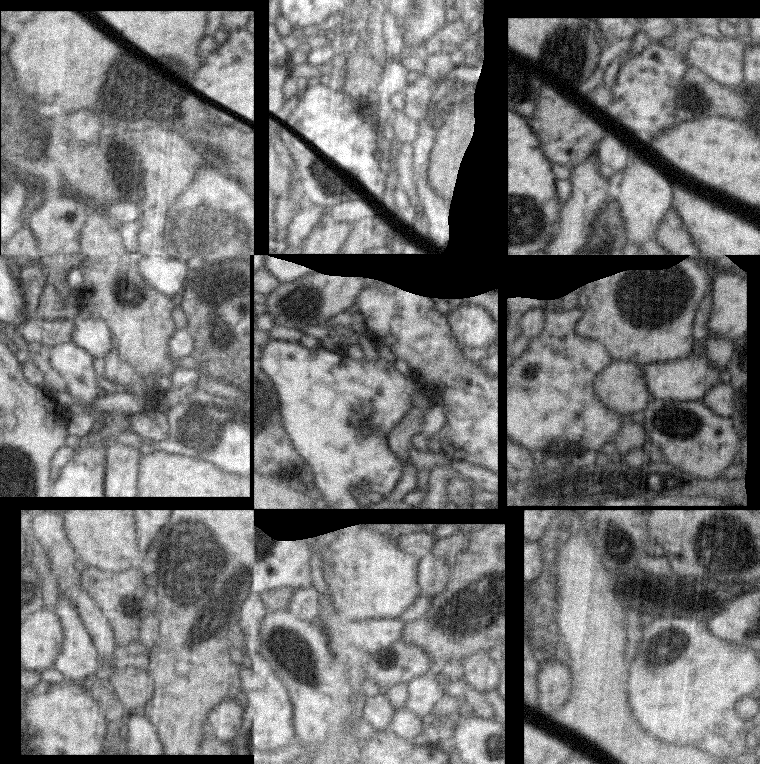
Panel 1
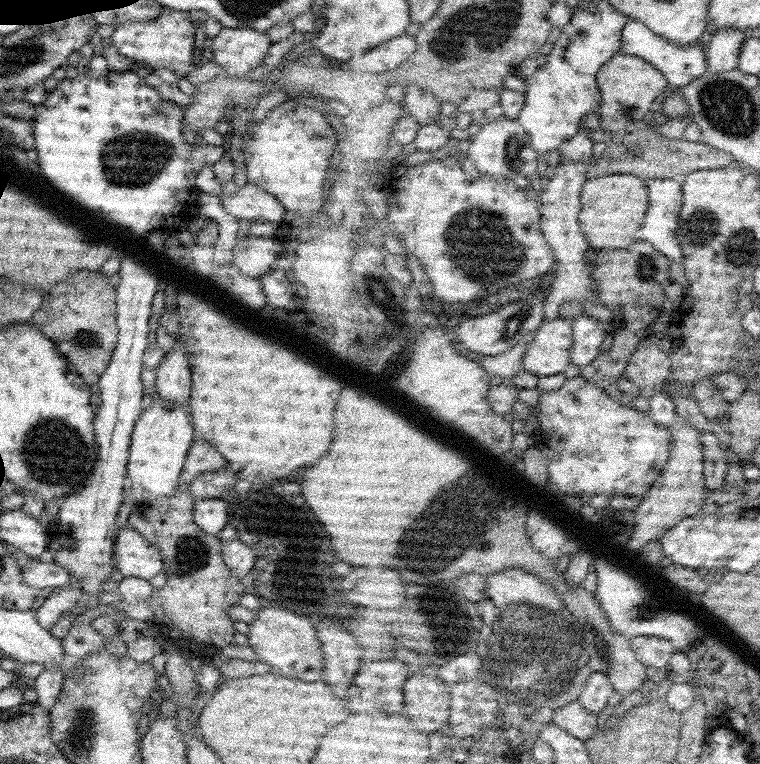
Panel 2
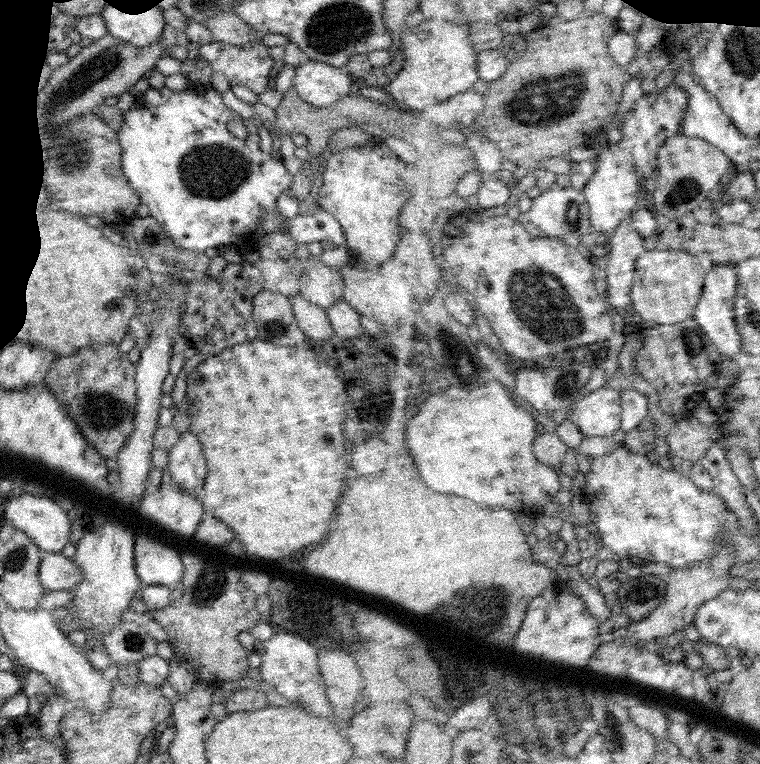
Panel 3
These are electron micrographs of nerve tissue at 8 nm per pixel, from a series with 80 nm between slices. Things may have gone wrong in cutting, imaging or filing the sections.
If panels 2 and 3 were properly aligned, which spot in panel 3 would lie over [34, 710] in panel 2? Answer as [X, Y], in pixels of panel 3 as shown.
[40, 720]

